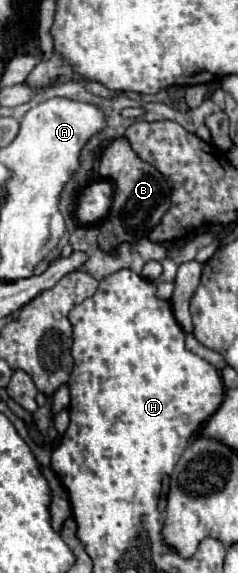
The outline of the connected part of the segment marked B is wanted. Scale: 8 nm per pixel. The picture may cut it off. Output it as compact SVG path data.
M125 138L113 140L101 156L99 178L113 184L113 202L109 214L99 224L97 244L103 252L115 254L115 250L127 242L135 244L141 238L147 238L149 232L161 222L163 214L171 208L171 194L165 178L151 164L137 158Z

